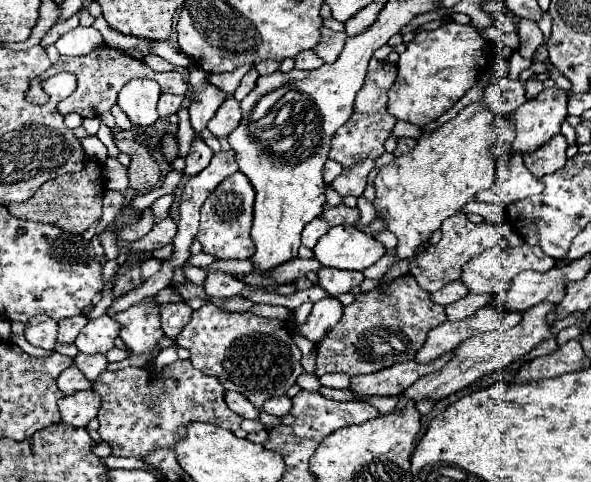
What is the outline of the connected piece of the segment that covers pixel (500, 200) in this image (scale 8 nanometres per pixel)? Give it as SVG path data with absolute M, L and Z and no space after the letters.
M513 152L511 160L509 160L509 176L495 180L495 184L491 184L491 188L479 192L475 196L475 200L509 206L517 200L523 200L523 198L527 198L531 194L539 194L539 192L543 192L543 182L529 172L529 168L523 162L523 154Z

